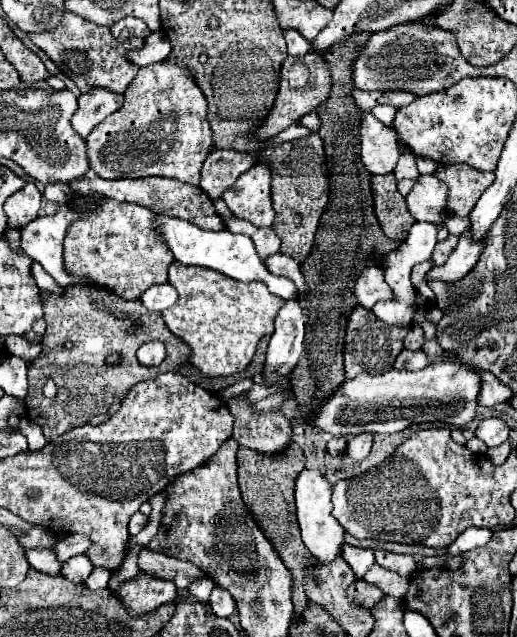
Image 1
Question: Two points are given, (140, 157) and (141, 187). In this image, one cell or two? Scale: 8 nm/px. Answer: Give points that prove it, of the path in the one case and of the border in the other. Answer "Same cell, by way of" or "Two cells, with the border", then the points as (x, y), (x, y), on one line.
Two cells, with the border (89, 168), (92, 168), (104, 180), (157, 176), (178, 179), (181, 180), (181, 183), (188, 183), (193, 185), (193, 187), (199, 185)

